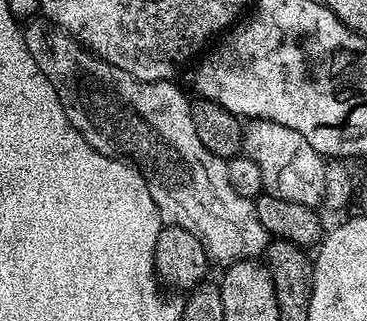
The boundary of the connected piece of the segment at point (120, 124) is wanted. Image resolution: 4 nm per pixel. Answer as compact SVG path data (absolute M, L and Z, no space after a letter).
M45 17L31 18L22 27L22 40L28 45L28 49L36 61L36 65L40 65L44 77L48 77L48 81L52 81L52 85L58 94L60 105L64 109L68 121L72 121L72 125L76 125L80 137L84 137L84 141L88 141L88 145L92 145L92 149L96 149L105 155L121 157L133 163L138 168L138 171L142 174L144 181L148 185L148 193L152 193L152 201L156 201L156 209L160 213L163 224L179 227L180 229L188 229L188 233L192 233L192 237L196 237L200 241L200 245L205 249L207 256L213 262L215 259L216 262L222 263L221 265L239 263L245 259L258 259L265 252L266 244L271 242L272 236L266 231L264 225L260 223L260 218L257 216L257 209L255 207L255 200L240 197L240 193L236 193L236 189L232 189L232 185L228 181L227 160L208 153L208 149L204 149L200 137L196 137L196 125L192 125L192 113L190 112L192 106L191 100L186 100L186 95L177 87L177 82L159 81L157 83L145 83L143 79L134 79L127 71L120 69L116 65L112 65L107 59L97 58L93 51L83 47L74 36L53 26L50 20Z

